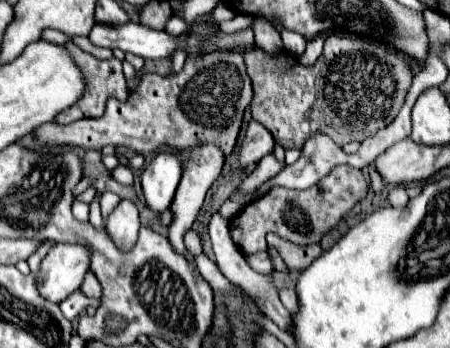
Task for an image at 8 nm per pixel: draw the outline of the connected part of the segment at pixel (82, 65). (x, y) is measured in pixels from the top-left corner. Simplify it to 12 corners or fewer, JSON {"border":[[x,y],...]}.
{"border":[[74,42],[64,48],[82,70],[86,88],[54,124],[102,116],[108,98],[130,90],[116,58],[98,60]]}

